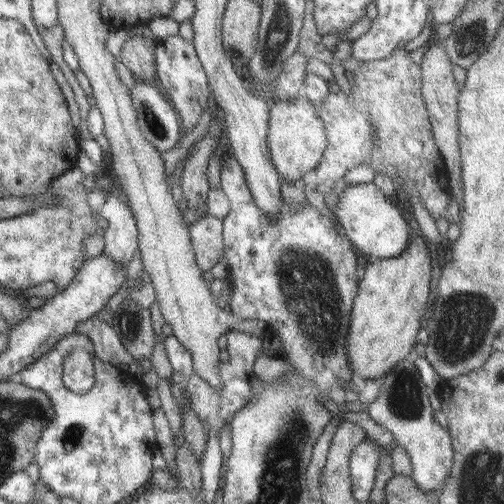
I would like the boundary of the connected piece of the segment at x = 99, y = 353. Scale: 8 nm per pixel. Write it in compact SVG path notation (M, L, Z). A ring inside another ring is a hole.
M98 317L79 322L76 332L86 335L95 346L95 357L112 365L140 363L125 349L114 327Z

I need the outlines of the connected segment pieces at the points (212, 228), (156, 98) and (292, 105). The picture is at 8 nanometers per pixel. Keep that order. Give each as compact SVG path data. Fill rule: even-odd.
M205 214L190 224L189 233L198 266L203 271L211 270L225 256L223 220Z
M139 80L130 89L130 97L142 134L160 152L177 146L182 136L181 120L177 108L156 89L154 82Z
M304 96L277 100L270 105L267 140L269 153L276 170L287 181L299 183L306 172L315 170L329 145L326 127L317 109L315 104Z

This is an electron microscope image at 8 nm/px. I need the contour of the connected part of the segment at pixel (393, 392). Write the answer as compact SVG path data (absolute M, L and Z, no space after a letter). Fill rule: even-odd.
M404 359L390 370L382 379L380 394L378 398L367 405L366 414L383 428L387 428L394 436L394 444L401 446L406 450L410 457L412 467L412 480L424 492L438 491L441 492L446 479L448 479L448 471L453 465L454 450L451 448L451 434L448 433L446 427L442 427L434 420L434 409L428 400L430 389L420 380L418 369L410 359Z

